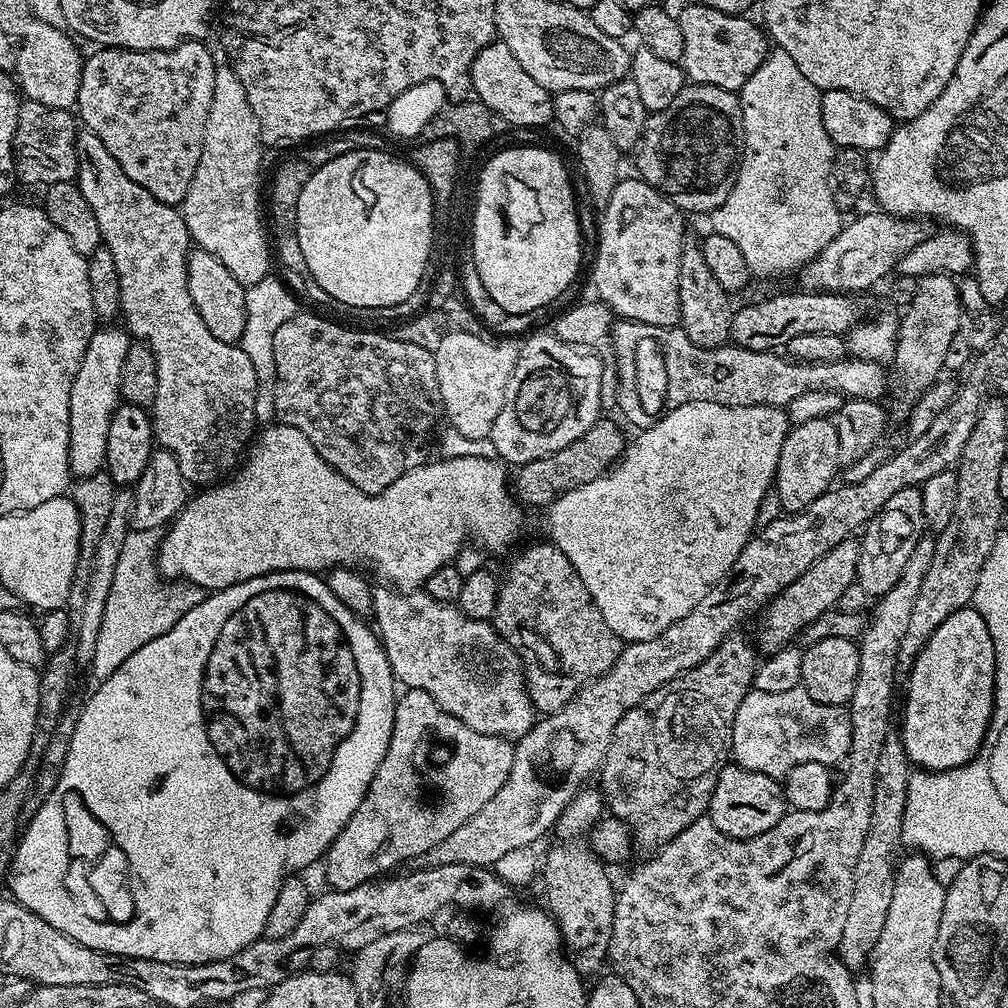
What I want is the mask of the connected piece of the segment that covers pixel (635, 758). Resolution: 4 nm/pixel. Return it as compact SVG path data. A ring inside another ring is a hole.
M740 634L728 636L716 647L714 654L710 654L710 658L645 696L641 704L634 706L618 722L610 738L606 758L600 766L598 788L607 811L627 824L635 847L648 852L644 854L659 852L671 840L678 838L686 826L707 813L714 786L730 756L734 714L738 714L742 698L746 698L753 687L758 667L756 656L758 652L751 639L743 640Z

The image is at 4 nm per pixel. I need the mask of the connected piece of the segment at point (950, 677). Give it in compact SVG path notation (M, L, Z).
M969 606L950 614L950 618L946 618L946 622L942 622L942 626L938 626L938 630L934 630L934 634L930 634L926 646L922 646L918 658L912 663L910 671L906 673L906 680L908 680L908 689L904 692L904 721L900 724L898 735L900 741L904 744L909 765L930 772L945 772L951 768L957 768L971 762L984 744L984 736L988 733L992 722L992 709L996 706L996 655L994 654L994 642L990 638L990 630L986 626L982 614L978 614L975 606Z

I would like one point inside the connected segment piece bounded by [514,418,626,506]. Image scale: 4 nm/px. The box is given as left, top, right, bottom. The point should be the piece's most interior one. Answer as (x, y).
(542, 481)

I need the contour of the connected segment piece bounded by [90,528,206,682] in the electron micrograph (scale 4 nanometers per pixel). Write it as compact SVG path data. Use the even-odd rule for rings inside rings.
M155 528L141 532L129 531L122 555L114 569L114 586L110 586L110 598L106 598L106 614L102 614L102 630L98 630L98 646L90 671L102 682L130 654L142 650L146 642L154 642L174 627L185 614L204 599L205 589L187 582L169 582L158 571L158 549L162 536Z

